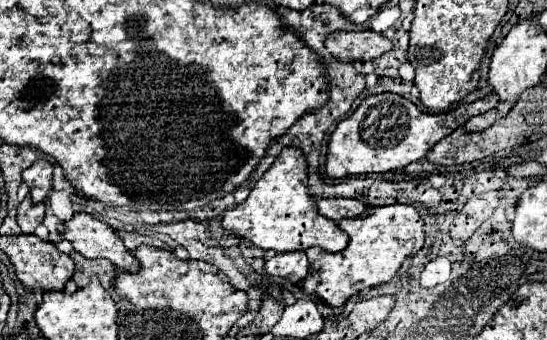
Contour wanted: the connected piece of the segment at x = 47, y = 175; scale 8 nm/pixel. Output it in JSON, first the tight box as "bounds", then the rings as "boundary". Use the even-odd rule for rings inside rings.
{"bounds":[23,160,53,202],"boundary":[[[47,160],[35,162],[31,168],[23,172],[23,182],[31,190],[31,198],[35,202],[43,202],[45,196],[51,190],[51,176],[53,176],[53,166]]]}

